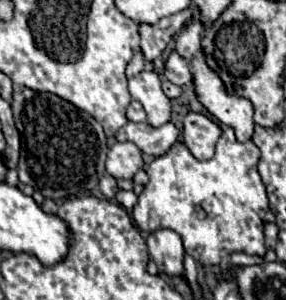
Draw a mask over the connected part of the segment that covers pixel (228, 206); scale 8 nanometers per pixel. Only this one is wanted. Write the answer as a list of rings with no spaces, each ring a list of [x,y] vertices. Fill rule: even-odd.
[[[223,125],[217,151],[209,161],[193,161],[189,149],[175,143],[149,169],[149,183],[133,207],[133,221],[145,233],[167,227],[181,235],[185,251],[203,265],[221,263],[233,251],[265,257],[263,215],[269,209],[265,185],[257,173],[260,151],[253,141],[239,143],[231,127]]]

